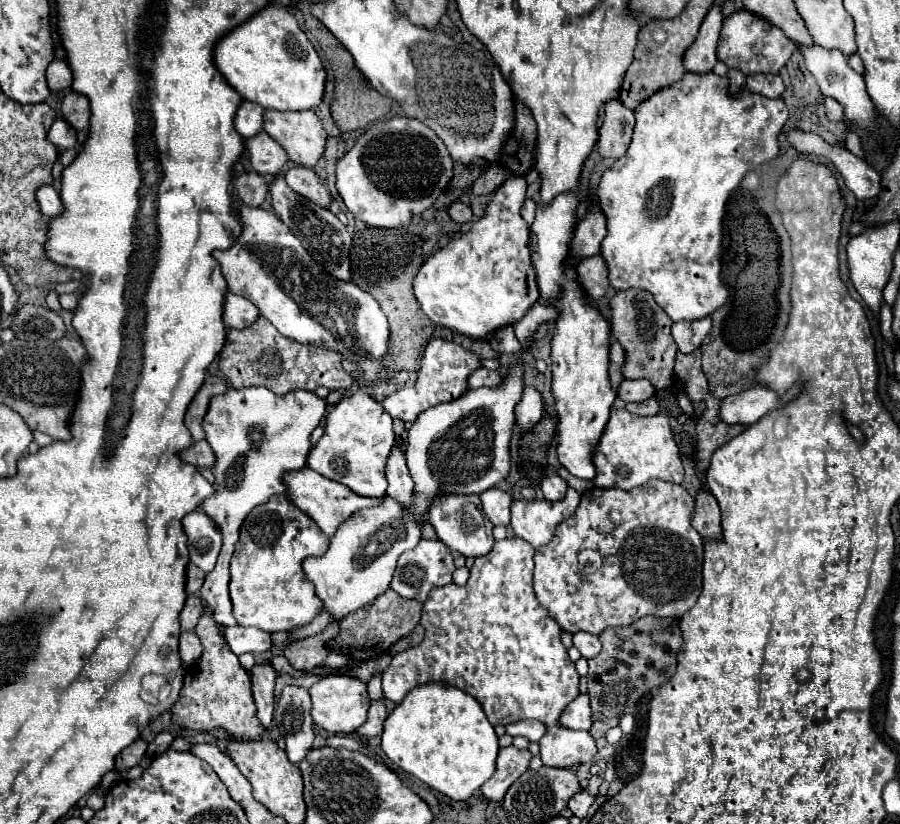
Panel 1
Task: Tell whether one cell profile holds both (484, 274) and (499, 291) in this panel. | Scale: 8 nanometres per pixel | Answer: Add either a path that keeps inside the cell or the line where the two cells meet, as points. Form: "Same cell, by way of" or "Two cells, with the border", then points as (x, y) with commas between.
Same cell, by way of (489, 282)

